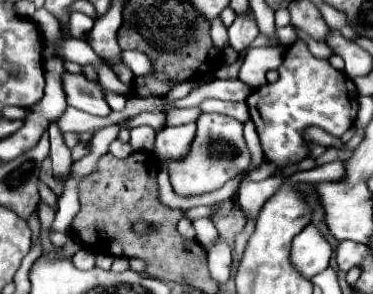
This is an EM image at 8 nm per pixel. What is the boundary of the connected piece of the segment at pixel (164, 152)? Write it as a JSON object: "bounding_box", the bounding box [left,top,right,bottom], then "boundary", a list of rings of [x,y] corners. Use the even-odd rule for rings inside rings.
{"bounding_box":[155,123,195,159],"boundary":[[[187,123],[181,127],[167,127],[157,133],[155,151],[165,159],[181,159],[195,137],[195,123]]]}

